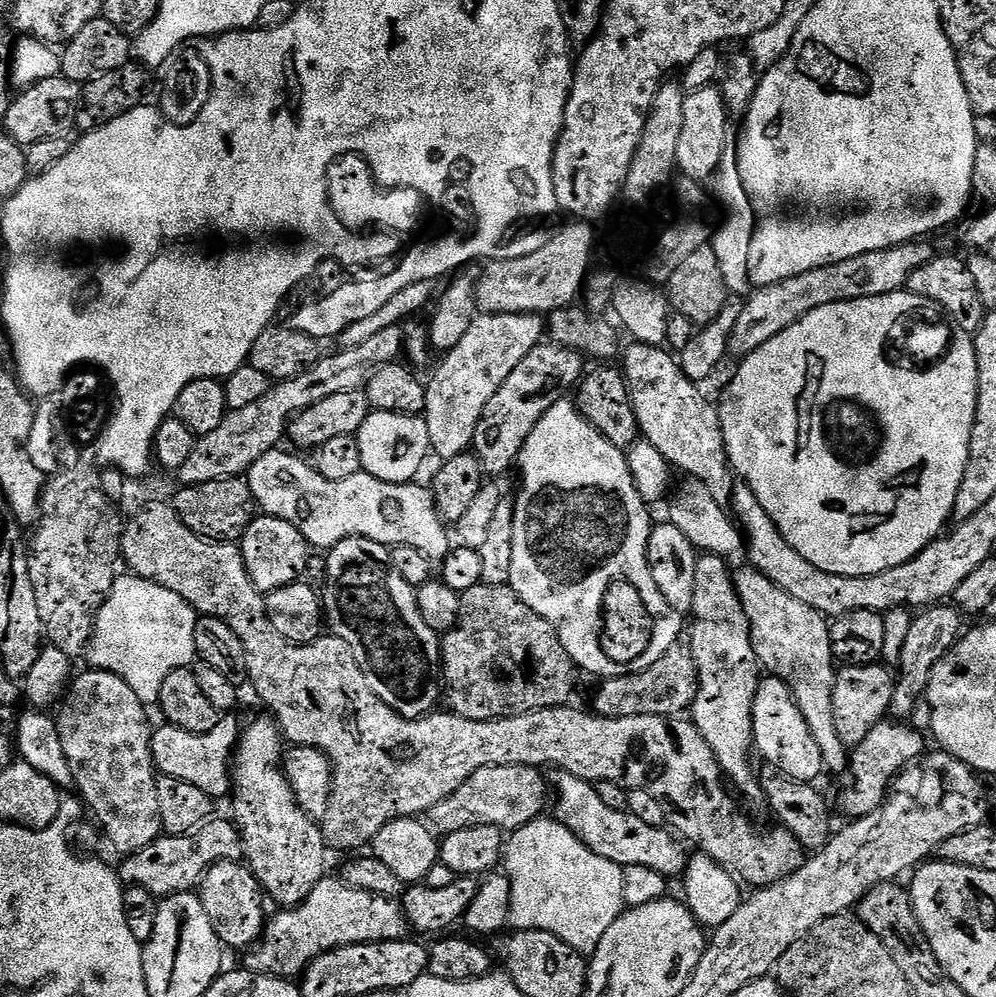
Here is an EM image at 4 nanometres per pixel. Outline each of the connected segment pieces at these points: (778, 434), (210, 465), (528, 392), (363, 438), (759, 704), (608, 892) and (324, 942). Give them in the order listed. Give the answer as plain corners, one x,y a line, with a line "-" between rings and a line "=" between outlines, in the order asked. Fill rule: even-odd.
907,290
891,292
878,298
862,298
850,302
838,302
830,306
818,306
818,310
810,310
810,314
806,314
806,318
794,322
794,326
782,330
782,334
770,338
770,342
763,344
756,352
747,353
741,360
744,361
741,362
740,369
733,374
732,381
729,382
728,389
724,392
724,397
718,400
720,425
724,435
724,449
728,451
728,462
732,466
733,473
743,483
748,484
750,490
754,490
758,502
762,502
762,507
770,514
770,518
774,518
782,538
786,538
786,542
790,542
790,546
794,546
794,550
798,550
802,554
802,558
806,558
806,562
824,569
825,572
839,576
882,574
882,570
890,570
894,566
902,566
902,562
913,560
927,544
931,544
937,536
945,531
946,525
944,523
947,520
949,522
953,515
952,507
955,504
959,486
962,485
963,474
969,460
968,455
971,452
971,434
975,426
976,398
979,394
979,374
973,333
968,332
962,326
958,326
956,319
944,307
930,298
922,298
=
399,327
381,330
360,346
337,350
338,352
332,352
329,356
328,353
321,355
320,360
310,366
310,370
289,380
273,383
271,390
260,401
253,402
242,410
229,411
218,430
210,430
210,434
197,439
190,458
180,468
179,483
187,486
229,480
231,476
243,477
252,469
254,462
262,458
262,454
273,451
279,445
276,443
285,439
288,425
299,412
310,410
310,406
315,406
334,394
365,391
376,369
401,359
405,344
405,333
=
541,342
537,348
530,350
530,354
526,354
526,358
522,358
522,362
518,362
518,366
514,366
510,378
498,386
498,394
486,402
486,410
478,422
474,453
489,477
500,478
503,472
511,468
513,471
520,459
520,452
526,446
526,438
530,438
542,414
546,414
550,406
565,399
579,385
586,372
584,364
585,357
573,348
=
373,410
362,422
360,431
355,435
358,450
362,450
362,466
374,478
387,484
407,484
415,481
424,464
432,443
426,422
420,416
407,416
393,412
=
761,679
753,704
753,738
755,751
759,755
761,752
776,771
790,778
816,782
820,772
825,771
818,742
814,742
814,734
810,734
810,726
806,726
806,718
802,718
802,710
798,710
788,685
780,680
=
550,816
511,833
505,845
504,870
511,882
509,925
516,930
552,932
585,954
596,951
602,934
626,908
622,898
624,869
594,854
568,827
=
332,874
325,875
303,903
278,912
265,925
264,941
245,953
247,956
243,967
247,971
292,980
326,950
344,945
403,939
410,928
399,901
352,888
343,878
335,880

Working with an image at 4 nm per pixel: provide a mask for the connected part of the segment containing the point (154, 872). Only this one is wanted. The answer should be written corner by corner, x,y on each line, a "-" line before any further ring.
231,819
207,820
201,828
190,836
170,836
163,834
145,849
132,855
125,855
124,865
118,868
118,875
125,885
133,884
133,889
141,893
165,898
179,892
192,892
204,878
210,866
223,860
244,860
244,840
240,829

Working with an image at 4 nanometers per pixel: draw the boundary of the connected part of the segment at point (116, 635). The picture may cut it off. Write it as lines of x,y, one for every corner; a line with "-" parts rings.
117,575
86,649
88,664
124,679
144,705
159,705
166,677
197,659
197,619
197,609
174,594
174,590
163,588
153,580
141,580
139,576

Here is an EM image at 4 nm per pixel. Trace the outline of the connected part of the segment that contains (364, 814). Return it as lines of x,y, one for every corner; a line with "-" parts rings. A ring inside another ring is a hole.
224,542
219,548
220,605
214,608
214,614
226,622
234,634
238,634
242,650
246,650
247,679
252,679
261,702
268,704
267,711
278,721
280,731
289,745
314,746
322,750
332,763
332,793
322,821
324,843
329,849
337,848
340,852
367,849
388,823
408,817
423,817
431,808
438,806
438,802
450,798
450,794
454,794
454,790
458,790
466,778
486,766
525,764
543,769
544,764
549,764
549,769
569,772
574,774
574,778
590,780
595,785
614,782
629,790
641,788
654,794
654,798
662,802
665,821
689,845
697,844
696,848
701,853
731,870
745,885
752,884
753,889
768,888
792,876
804,865
806,850
797,836
782,826
763,832
740,809
741,801
730,791
718,758
691,719
671,716
598,716
592,710
583,712
573,706
561,706
539,708
497,720
471,720
457,716
451,710
437,710
418,720
411,720
386,706
386,702
382,702
382,698
370,690
370,682
366,682
366,674
362,674
354,658
354,650
350,650
342,638
322,634
309,644
292,644
282,638
268,617
264,605
265,593
256,589
254,582
250,582
239,543

